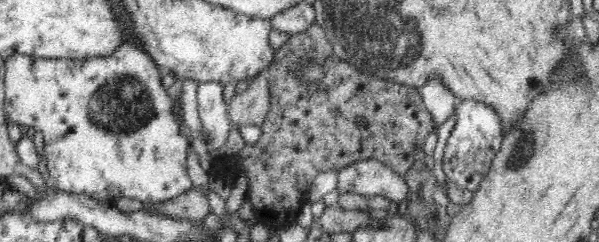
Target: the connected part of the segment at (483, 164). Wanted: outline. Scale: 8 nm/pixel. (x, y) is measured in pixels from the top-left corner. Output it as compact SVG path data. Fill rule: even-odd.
M460 100L455 108L456 126L448 138L443 155L443 169L446 180L451 179L468 194L478 189L490 169L494 155L499 152L503 134L503 123L496 110L484 101Z

